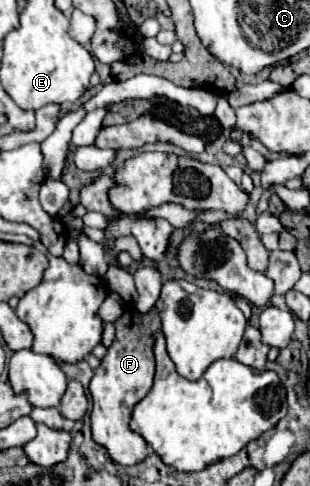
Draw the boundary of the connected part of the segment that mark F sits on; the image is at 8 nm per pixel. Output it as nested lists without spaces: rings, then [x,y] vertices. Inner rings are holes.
[[[127,305],[125,313],[115,321],[115,341],[95,369],[89,383],[93,411],[91,411],[91,431],[93,441],[107,449],[111,461],[119,465],[137,465],[149,455],[147,443],[141,435],[129,429],[129,419],[135,403],[139,403],[153,385],[155,357],[153,357],[153,333],[161,329],[161,319],[155,309],[139,315],[133,305]]]

